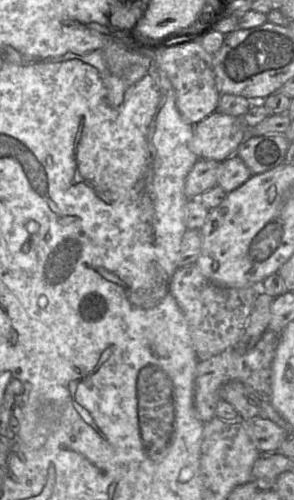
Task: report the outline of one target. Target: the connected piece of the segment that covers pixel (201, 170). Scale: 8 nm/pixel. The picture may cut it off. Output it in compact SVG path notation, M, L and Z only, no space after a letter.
M198 159L185 180L184 192L188 200L197 199L202 193L217 185L219 162Z

